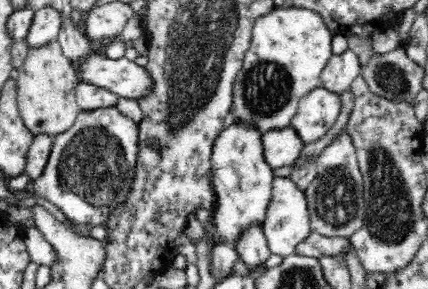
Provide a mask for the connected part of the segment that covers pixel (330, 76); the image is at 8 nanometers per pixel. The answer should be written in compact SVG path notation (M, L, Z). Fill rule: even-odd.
M344 50L342 54L334 55L322 70L321 86L341 93L352 87L352 82L361 76L362 64L352 50Z

